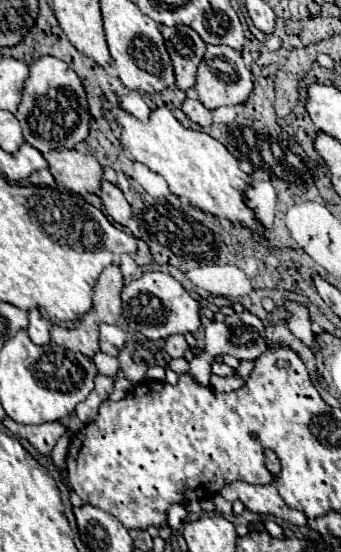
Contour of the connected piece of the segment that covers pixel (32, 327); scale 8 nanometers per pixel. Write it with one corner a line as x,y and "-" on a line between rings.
35,308
29,310
29,330
27,330
29,338
39,346
49,344
49,330
51,330
51,324
39,314
39,310

